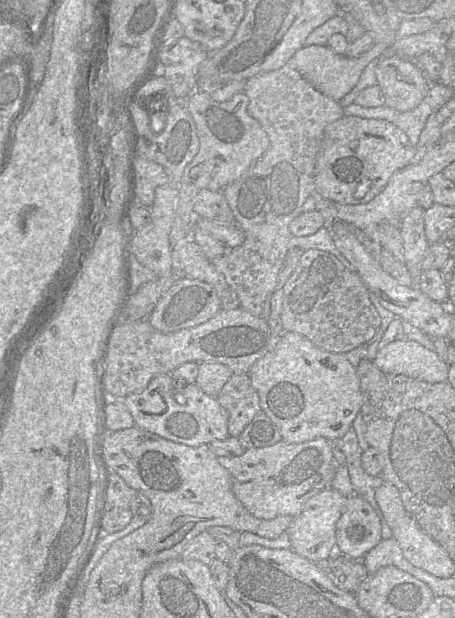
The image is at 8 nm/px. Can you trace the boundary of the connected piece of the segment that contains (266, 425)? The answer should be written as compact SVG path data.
M260 411L238 436L243 448L265 447L282 440L282 435L276 424Z

